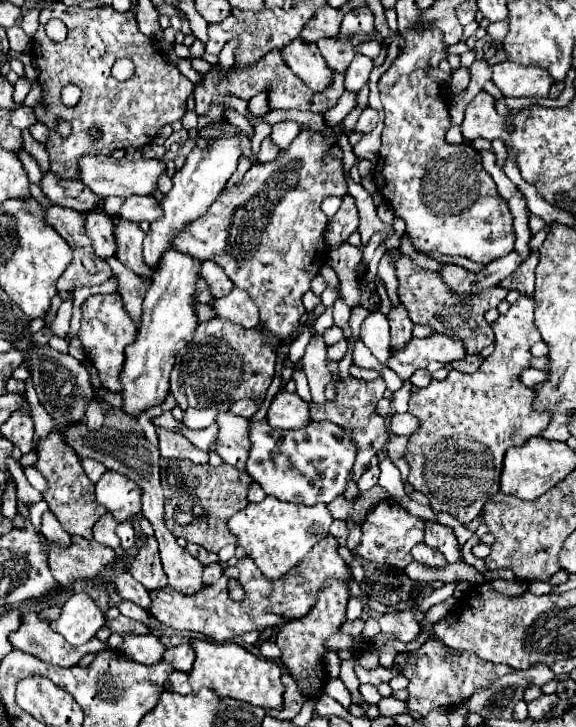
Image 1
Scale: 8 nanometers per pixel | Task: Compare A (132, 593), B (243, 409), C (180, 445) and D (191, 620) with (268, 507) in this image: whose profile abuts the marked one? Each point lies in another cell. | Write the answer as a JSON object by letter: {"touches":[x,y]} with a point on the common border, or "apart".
{"A":"apart","B":"apart","C":"apart","D":{"touches":[291,569]}}

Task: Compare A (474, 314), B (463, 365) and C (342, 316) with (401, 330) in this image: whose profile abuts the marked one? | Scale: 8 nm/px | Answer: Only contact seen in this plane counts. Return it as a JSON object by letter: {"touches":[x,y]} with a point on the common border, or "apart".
{"A":{"touches":[408,314]},"B":"apart","C":"apart"}

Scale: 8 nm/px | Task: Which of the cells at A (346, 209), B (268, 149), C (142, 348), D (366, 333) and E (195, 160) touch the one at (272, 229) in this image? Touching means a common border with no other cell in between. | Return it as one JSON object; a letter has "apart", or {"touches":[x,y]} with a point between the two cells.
{"A":{"touches":[323,235]},"B":{"touches":[269,161]},"C":{"touches":[188,254]},"D":"apart","E":{"touches":[197,217]}}

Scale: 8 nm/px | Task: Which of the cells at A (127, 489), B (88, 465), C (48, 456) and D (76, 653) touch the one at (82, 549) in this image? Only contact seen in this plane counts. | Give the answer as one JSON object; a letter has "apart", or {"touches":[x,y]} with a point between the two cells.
{"A":"apart","B":"apart","C":{"touches":[82,537]},"D":"apart"}

